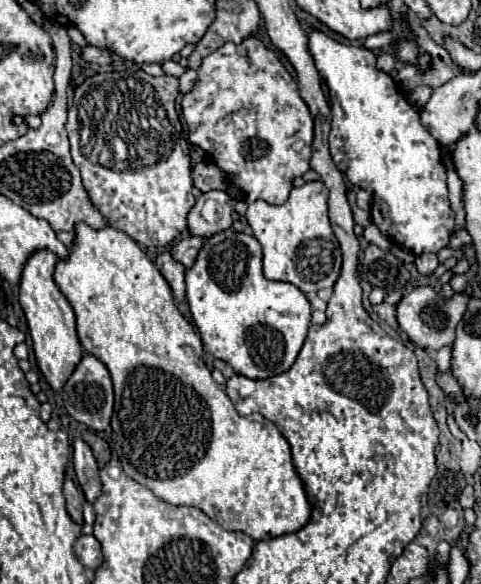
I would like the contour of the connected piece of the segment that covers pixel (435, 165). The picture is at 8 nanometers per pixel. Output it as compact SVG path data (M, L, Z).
M321 31L309 33L309 51L315 59L315 65L325 77L329 87L333 123L331 123L331 157L335 165L347 175L347 179L369 191L373 195L371 219L391 241L411 249L415 255L437 253L439 249L449 245L449 235L455 229L455 211L447 199L447 183L445 169L441 163L441 149L435 139L431 139L429 131L419 123L419 111L411 107L401 91L397 91L393 79L375 69L377 57L365 47L343 45L333 41Z

